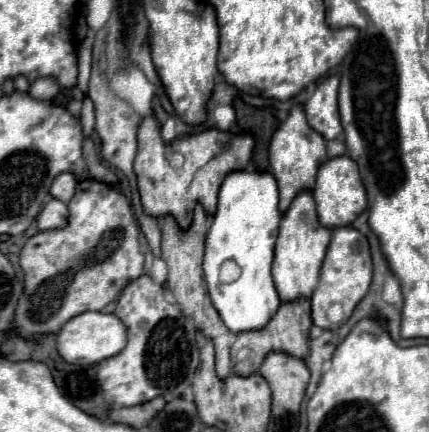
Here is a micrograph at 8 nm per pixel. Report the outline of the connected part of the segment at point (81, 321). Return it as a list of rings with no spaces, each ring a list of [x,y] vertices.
[[[84,312],[72,318],[64,324],[64,328],[58,332],[58,352],[60,356],[78,366],[90,366],[98,364],[104,358],[112,358],[120,354],[120,350],[126,346],[126,326],[116,318],[116,314],[104,314],[104,312]]]

